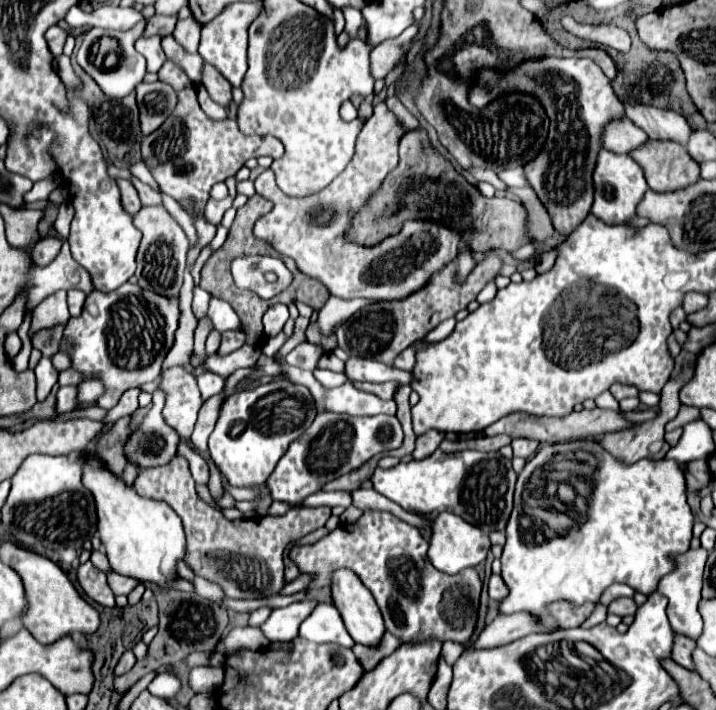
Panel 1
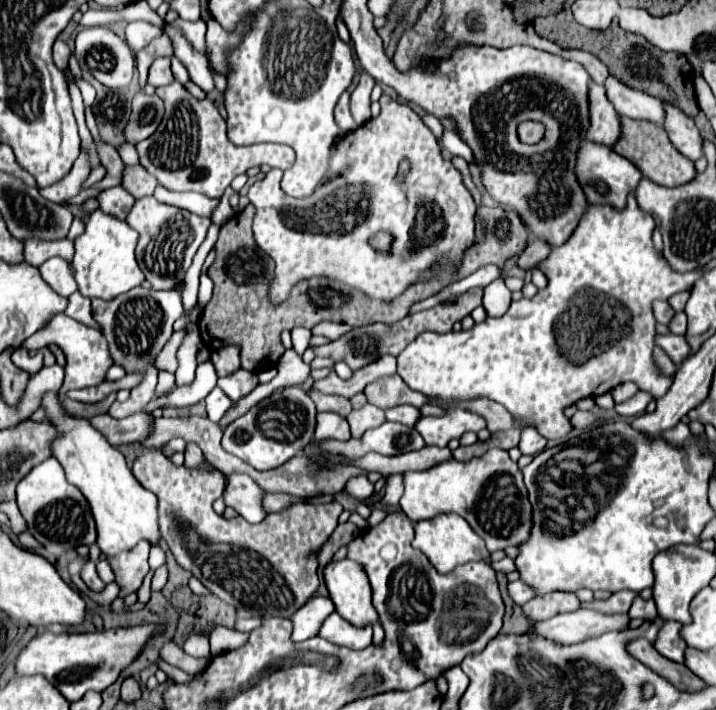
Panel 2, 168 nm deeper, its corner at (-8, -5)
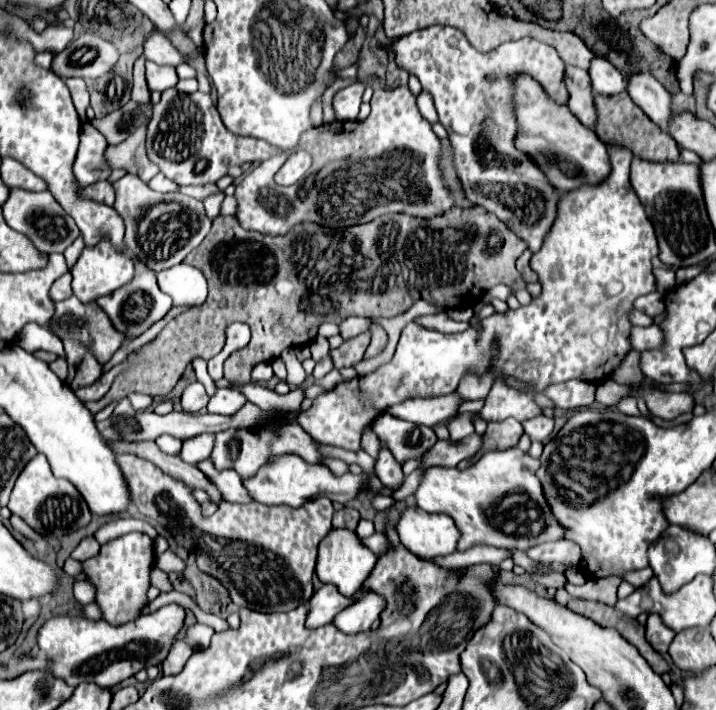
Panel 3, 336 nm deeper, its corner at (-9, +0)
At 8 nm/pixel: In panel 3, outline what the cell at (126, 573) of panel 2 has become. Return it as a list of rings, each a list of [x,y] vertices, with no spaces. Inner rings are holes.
[[[128,533],[116,539],[110,539],[100,547],[100,553],[82,563],[86,581],[94,585],[96,599],[102,619],[112,625],[124,625],[142,615],[142,609],[150,603],[146,593],[150,587],[150,571],[154,567],[154,543],[144,533]]]

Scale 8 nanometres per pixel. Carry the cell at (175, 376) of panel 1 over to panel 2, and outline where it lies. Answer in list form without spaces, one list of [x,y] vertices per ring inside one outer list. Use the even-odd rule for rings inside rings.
[[[187,442],[185,448],[185,462],[189,468],[199,468],[199,464],[203,462],[203,452],[195,442]]]

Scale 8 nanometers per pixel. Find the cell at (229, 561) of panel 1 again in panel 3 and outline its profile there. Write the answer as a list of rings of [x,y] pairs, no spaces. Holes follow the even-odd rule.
[[[118,455],[116,463],[120,465],[120,471],[128,483],[132,505],[144,517],[150,517],[158,521],[160,525],[164,525],[186,551],[196,553],[198,567],[204,573],[216,577],[230,591],[230,597],[238,607],[246,607],[246,609],[254,609],[262,613],[278,613],[278,611],[290,611],[298,605],[308,603],[314,591],[312,575],[314,575],[314,565],[316,565],[316,555],[318,555],[318,543],[332,529],[334,507],[330,499],[326,497],[310,499],[298,509],[288,507],[288,505],[264,507],[262,503],[248,503],[248,505],[220,503],[216,515],[202,517],[200,505],[192,497],[192,489],[164,475],[156,465],[136,455]]]

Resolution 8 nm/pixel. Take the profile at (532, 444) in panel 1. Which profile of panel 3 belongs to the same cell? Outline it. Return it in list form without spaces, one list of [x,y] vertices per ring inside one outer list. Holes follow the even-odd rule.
[[[536,415],[534,419],[528,419],[522,425],[524,425],[524,431],[530,435],[532,441],[546,441],[552,435],[554,419],[546,417],[546,415]]]

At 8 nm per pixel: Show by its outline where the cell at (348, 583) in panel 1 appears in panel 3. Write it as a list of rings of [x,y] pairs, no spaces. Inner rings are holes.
[[[332,529],[328,535],[320,541],[318,547],[318,563],[316,563],[316,575],[322,583],[332,583],[340,589],[344,595],[352,595],[368,577],[368,573],[376,565],[376,555],[362,545],[360,537],[350,529]]]

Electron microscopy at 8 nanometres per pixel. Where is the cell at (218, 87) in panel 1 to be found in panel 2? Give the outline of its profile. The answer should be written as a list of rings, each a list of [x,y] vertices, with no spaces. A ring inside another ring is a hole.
[[[167,26],[165,32],[169,34],[169,38],[173,40],[173,46],[175,46],[175,56],[185,64],[185,68],[189,70],[189,76],[191,80],[201,86],[207,94],[213,92],[215,88],[215,80],[213,80],[213,72],[209,68],[209,60],[205,54],[197,52],[185,38],[179,30]]]

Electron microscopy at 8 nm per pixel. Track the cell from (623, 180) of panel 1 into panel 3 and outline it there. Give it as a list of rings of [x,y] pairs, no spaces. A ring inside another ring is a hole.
[[[516,75],[516,123],[520,123],[520,135],[516,145],[524,155],[532,155],[536,165],[548,175],[548,181],[558,191],[572,191],[580,185],[596,185],[610,173],[610,161],[606,145],[594,135],[592,129],[584,127],[566,105],[552,103],[540,83],[530,75]]]

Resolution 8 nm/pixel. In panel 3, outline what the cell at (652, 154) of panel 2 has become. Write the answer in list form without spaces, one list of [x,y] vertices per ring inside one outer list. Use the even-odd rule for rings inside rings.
[[[594,95],[594,103],[596,103],[594,133],[604,143],[610,143],[610,141],[620,143],[626,149],[630,149],[636,157],[642,157],[648,161],[678,161],[680,159],[676,141],[672,141],[666,131],[660,131],[660,127],[656,127],[656,123],[652,123],[628,95]]]

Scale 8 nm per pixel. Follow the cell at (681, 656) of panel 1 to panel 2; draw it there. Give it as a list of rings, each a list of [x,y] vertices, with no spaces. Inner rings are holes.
[[[667,620],[655,642],[657,652],[673,662],[685,662],[687,642],[681,638],[681,628],[683,628],[683,624],[679,624],[675,620]]]

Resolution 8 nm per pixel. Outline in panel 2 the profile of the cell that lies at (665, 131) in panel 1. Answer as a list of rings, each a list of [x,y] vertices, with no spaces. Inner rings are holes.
[[[613,76],[607,78],[605,88],[607,88],[607,98],[615,104],[621,116],[631,120],[647,120],[657,126],[663,126],[665,108],[661,100],[655,100],[645,92],[635,92],[625,84],[619,84],[619,80],[615,80]]]

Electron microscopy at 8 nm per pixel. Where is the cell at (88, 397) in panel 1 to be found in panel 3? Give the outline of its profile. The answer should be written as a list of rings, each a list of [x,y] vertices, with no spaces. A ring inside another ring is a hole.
[[[132,393],[132,395],[128,395],[128,399],[130,399],[130,403],[132,403],[132,407],[136,411],[144,411],[144,409],[148,409],[152,405],[152,397],[142,395],[142,393]]]

